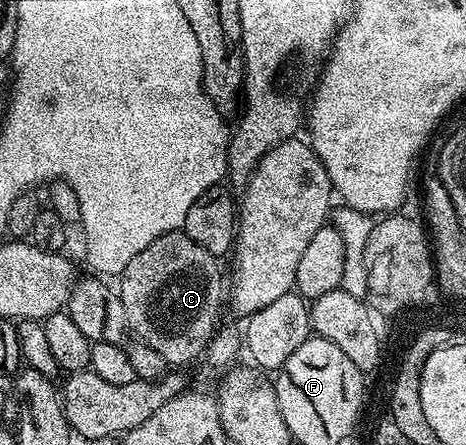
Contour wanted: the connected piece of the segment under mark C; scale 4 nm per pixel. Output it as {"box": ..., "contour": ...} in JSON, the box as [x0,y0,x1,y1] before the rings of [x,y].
{"box":[120,229,224,368],"contour":[[[181,229],[162,234],[148,248],[144,248],[137,256],[132,256],[132,264],[124,268],[120,275],[122,290],[120,297],[126,313],[126,324],[131,331],[134,330],[139,339],[147,342],[164,360],[174,368],[182,368],[185,362],[193,358],[201,359],[204,351],[210,344],[210,339],[216,333],[218,322],[218,309],[224,306],[224,278],[222,270],[218,267],[219,259],[212,252],[200,248],[196,240],[192,240]]]}

